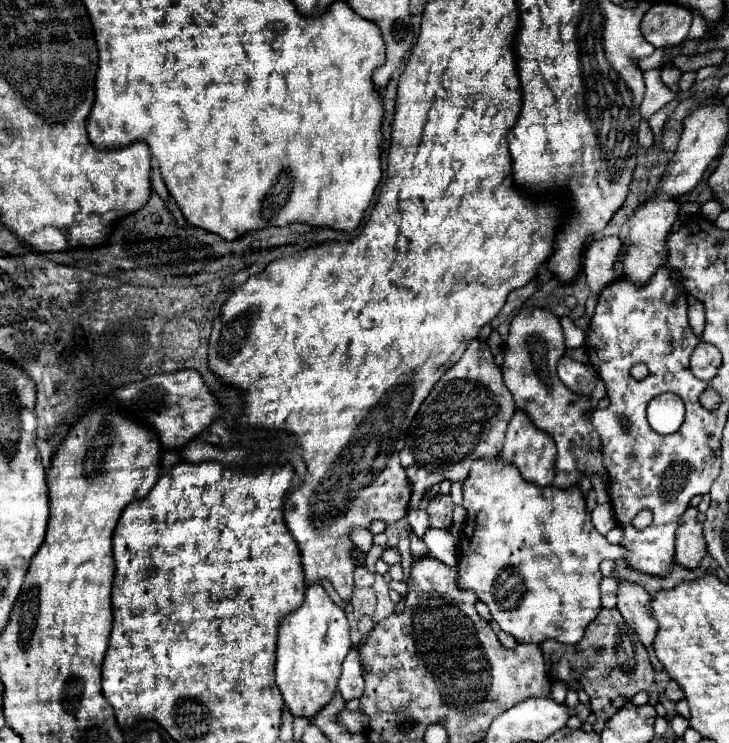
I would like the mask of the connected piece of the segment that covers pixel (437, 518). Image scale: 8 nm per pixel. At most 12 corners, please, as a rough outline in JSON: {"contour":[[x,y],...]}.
{"contour":[[439,494],[427,506],[431,528],[449,528],[453,500]]}

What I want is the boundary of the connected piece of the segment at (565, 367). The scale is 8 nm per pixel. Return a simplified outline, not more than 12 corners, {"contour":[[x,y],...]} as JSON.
{"contour":[[569,356],[559,360],[557,374],[567,388],[591,394],[593,368]]}

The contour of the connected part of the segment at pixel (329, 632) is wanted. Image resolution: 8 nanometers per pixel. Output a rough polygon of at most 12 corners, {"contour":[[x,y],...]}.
{"contour":[[319,582],[281,620],[275,682],[313,720],[337,692],[349,622]]}

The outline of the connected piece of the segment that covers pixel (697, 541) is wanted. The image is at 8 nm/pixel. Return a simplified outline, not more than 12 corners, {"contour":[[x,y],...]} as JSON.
{"contour":[[689,508],[677,528],[675,562],[695,570],[707,548]]}

